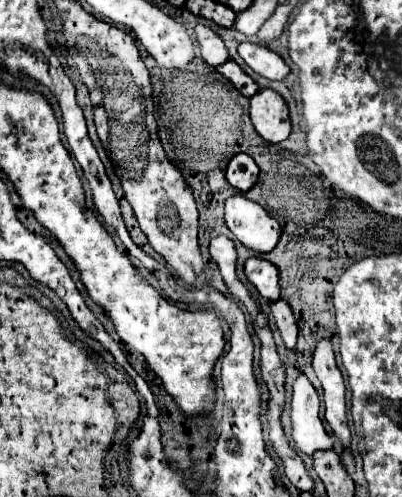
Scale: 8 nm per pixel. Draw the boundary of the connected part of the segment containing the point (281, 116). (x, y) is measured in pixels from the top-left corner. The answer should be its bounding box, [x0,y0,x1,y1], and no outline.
[249,90,291,144]

